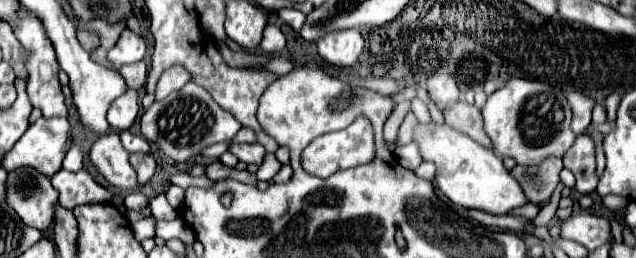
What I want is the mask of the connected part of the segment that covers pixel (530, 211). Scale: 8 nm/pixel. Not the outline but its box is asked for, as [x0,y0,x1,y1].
[508,203,541,220]

